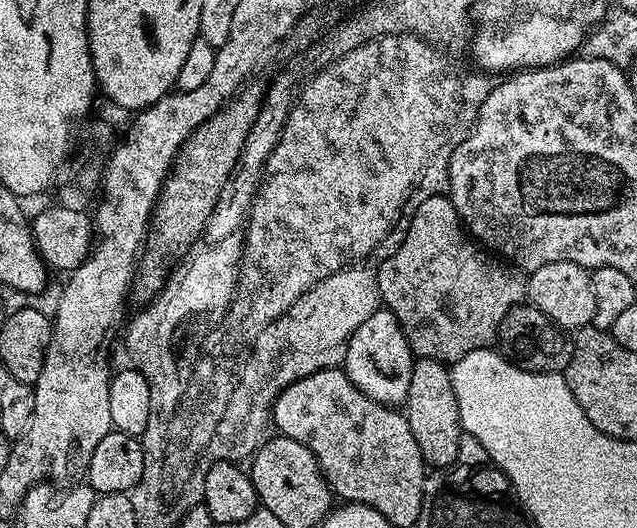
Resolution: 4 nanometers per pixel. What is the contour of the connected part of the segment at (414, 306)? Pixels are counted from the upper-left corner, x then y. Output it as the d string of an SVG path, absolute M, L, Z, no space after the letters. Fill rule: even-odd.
M439 194L420 202L400 246L378 268L378 295L400 322L415 357L453 362L497 341L498 328L508 310L526 300L526 280L509 263L479 247L468 235L449 195Z

